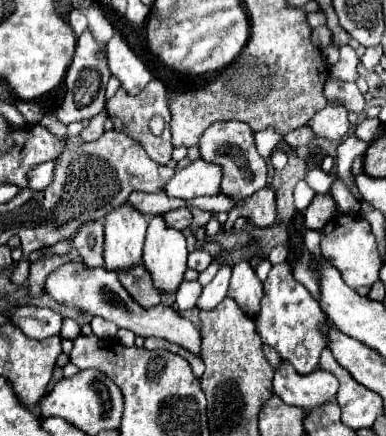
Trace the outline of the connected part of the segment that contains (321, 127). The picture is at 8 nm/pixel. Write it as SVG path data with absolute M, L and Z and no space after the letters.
M328 104L324 110L318 112L318 116L314 116L314 120L308 122L308 126L320 138L342 140L342 136L346 136L350 128L348 110L338 104Z

